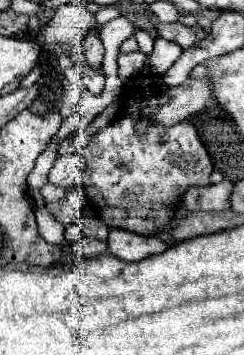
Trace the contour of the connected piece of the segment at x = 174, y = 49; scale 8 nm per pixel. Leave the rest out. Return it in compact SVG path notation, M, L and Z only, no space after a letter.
M158 38L154 44L154 52L150 54L150 70L154 76L162 76L182 54L182 48L174 42Z

